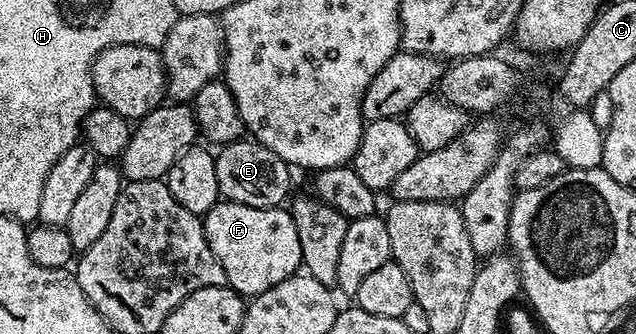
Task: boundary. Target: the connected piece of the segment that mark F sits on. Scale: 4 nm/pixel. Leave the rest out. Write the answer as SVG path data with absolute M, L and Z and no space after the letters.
M221 200L202 215L206 244L210 244L210 252L222 264L222 272L226 272L228 285L239 294L255 296L274 288L274 284L282 284L291 274L297 273L302 266L302 244L298 244L298 228L294 228L291 213L284 208L250 208L246 204Z

